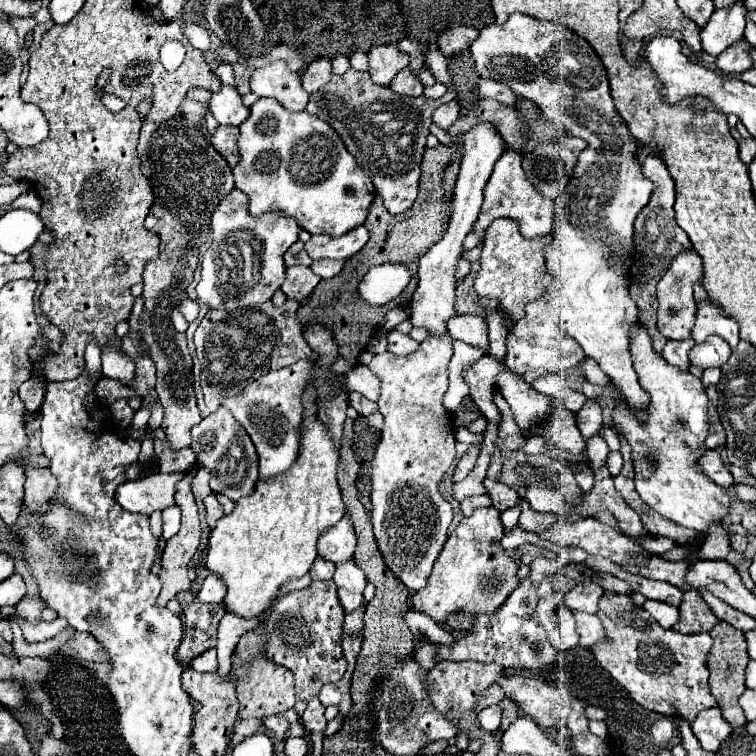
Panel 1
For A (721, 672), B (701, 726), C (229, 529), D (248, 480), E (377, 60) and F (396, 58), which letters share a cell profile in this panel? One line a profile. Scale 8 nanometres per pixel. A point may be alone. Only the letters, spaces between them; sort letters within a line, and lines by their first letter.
A
B
C
D
E F

